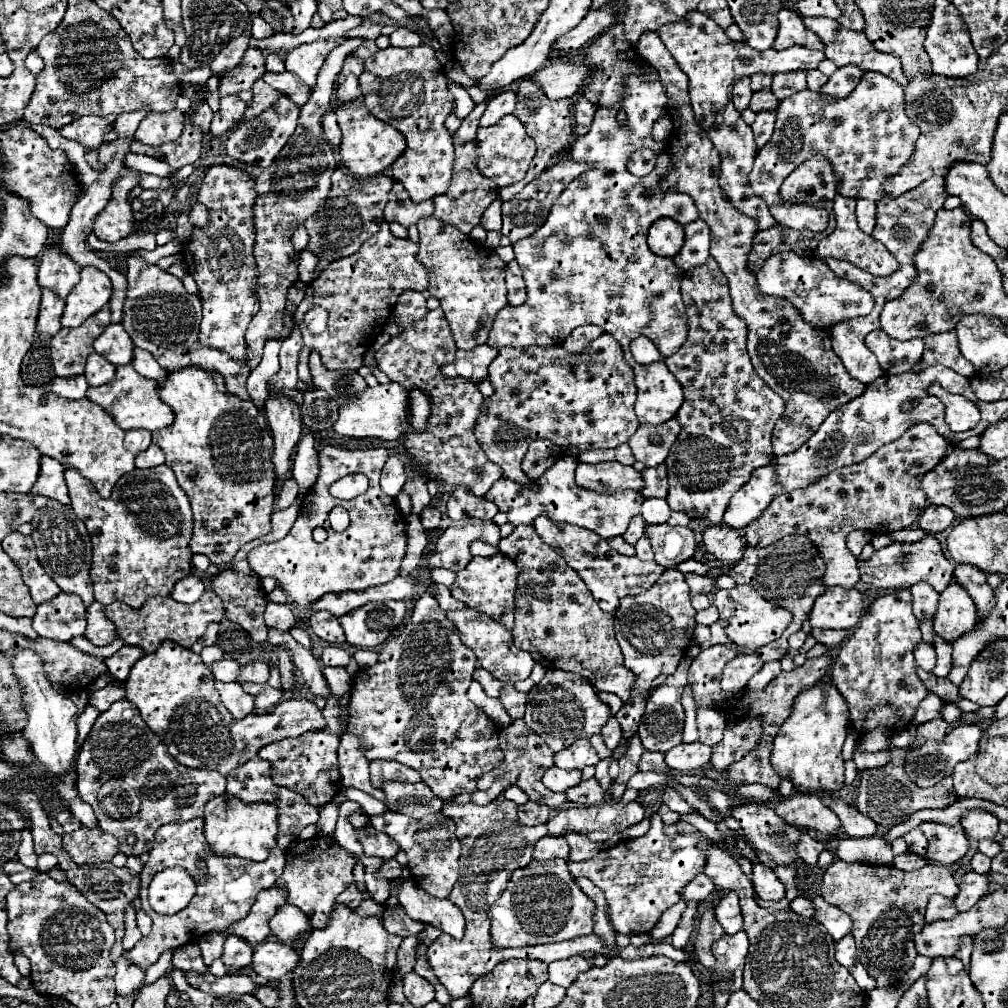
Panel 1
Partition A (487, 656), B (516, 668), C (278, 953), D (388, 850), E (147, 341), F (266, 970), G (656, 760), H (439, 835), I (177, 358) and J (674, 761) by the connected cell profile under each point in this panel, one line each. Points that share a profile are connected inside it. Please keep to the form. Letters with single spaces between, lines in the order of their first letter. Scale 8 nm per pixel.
A B
C F
D
E I
G
H
J

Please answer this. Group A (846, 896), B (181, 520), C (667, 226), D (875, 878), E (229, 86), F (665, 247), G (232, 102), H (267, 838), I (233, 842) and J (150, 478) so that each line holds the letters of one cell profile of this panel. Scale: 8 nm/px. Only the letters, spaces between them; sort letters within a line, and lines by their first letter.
A D
B J
C F
E
G
H I

